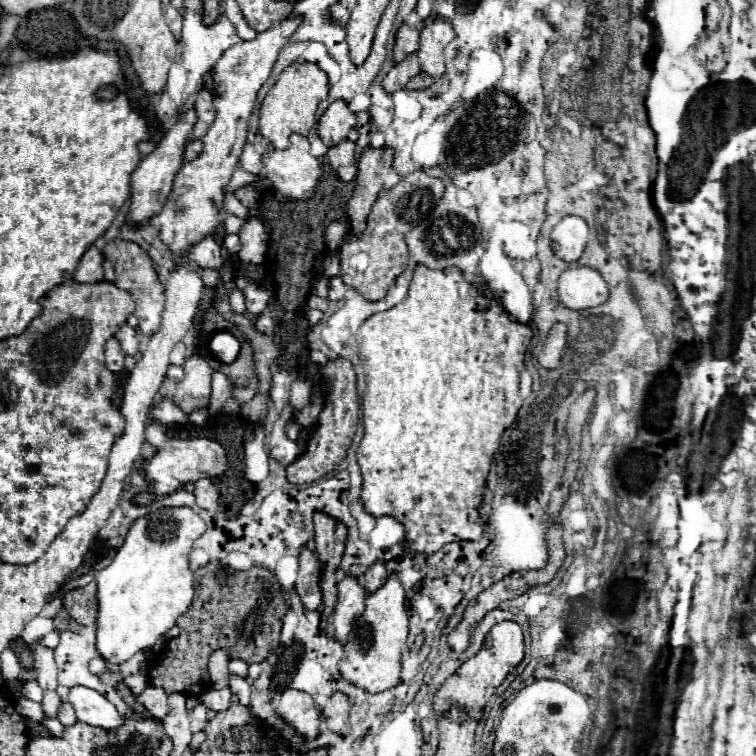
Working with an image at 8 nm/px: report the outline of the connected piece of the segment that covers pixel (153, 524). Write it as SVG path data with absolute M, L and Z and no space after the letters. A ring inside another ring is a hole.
M162 507L144 517L138 517L124 539L124 545L116 553L114 561L96 573L98 585L98 627L96 649L110 663L124 663L140 649L150 649L158 637L162 637L176 619L188 611L194 599L194 577L188 567L188 557L194 541L206 531L206 523L192 507Z

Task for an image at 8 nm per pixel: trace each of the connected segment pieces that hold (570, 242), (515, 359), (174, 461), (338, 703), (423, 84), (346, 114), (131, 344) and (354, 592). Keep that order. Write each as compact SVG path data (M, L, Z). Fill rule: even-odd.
M564 217L552 231L552 245L556 257L566 263L576 263L588 243L588 223L580 217Z
M418 265L414 271L414 279L410 283L410 291L406 299L402 299L396 307L372 315L358 329L358 357L366 375L366 393L362 399L364 411L364 439L356 451L358 465L362 471L362 503L368 513L374 517L392 515L406 527L406 541L410 553L436 553L446 543L452 541L478 541L482 537L482 521L480 521L480 505L486 487L486 477L494 459L494 453L500 449L502 433L514 423L524 399L532 393L532 375L526 371L524 355L526 347L532 339L532 327L514 321L498 299L486 297L478 287L468 283L458 267L446 269L428 269L426 265Z
M158 425L146 427L146 439L156 447L156 455L146 463L146 475L154 483L156 495L168 495L184 487L184 483L198 481L200 477L218 477L226 471L226 451L210 439L170 439Z
M336 691L326 707L324 707L324 717L326 717L326 727L334 733L340 733L340 735L346 735L348 731L348 713L350 713L350 701L348 701L348 695Z
M420 71L416 77L410 79L410 83L408 83L406 87L408 87L408 89L426 89L426 87L432 85L432 83L434 83L434 79L432 79L428 73Z
M334 101L318 121L318 137L328 147L334 147L340 141L344 141L348 131L354 127L356 127L356 115L350 113L344 101Z
M126 323L118 329L118 333L114 335L116 339L118 339L118 343L120 343L120 347L122 347L122 351L126 353L126 355L136 355L138 353L138 337L136 337L136 329L132 329L132 327L128 327Z
M346 575L338 583L338 601L334 607L332 625L334 625L334 635L340 643L346 641L354 621L364 613L364 599L366 599L366 589L358 583L356 577Z

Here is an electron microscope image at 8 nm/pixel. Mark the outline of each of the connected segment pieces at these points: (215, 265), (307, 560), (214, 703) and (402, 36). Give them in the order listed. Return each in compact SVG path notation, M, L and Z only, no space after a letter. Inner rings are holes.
M202 237L198 243L194 243L188 251L188 259L194 261L202 269L220 269L222 267L222 255L220 245L214 241L214 237Z
M304 547L300 551L300 569L296 579L296 593L300 595L306 609L318 609L322 605L320 591L320 559L316 551Z
M208 689L208 691L204 691L204 693L200 695L200 701L202 701L208 709L212 709L212 711L224 711L224 709L228 709L228 707L230 707L230 699L232 699L230 689L220 689L220 691Z
M402 25L396 33L396 45L394 45L394 61L402 61L406 55L416 53L420 47L420 31L410 27L410 25Z

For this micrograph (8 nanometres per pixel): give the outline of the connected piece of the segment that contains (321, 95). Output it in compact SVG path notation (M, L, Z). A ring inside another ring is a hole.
M292 63L282 71L276 85L268 91L260 107L260 133L272 143L274 149L286 149L290 145L290 135L310 135L316 125L316 107L328 95L328 75L316 63Z

